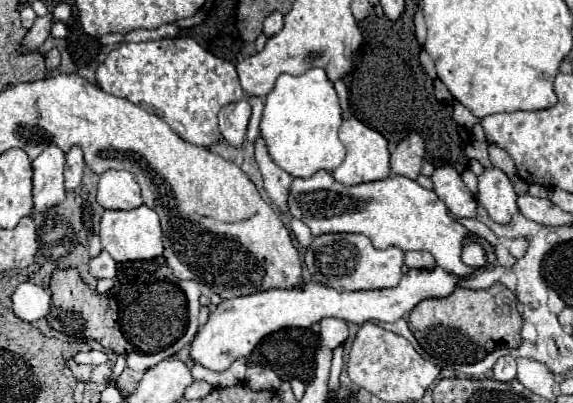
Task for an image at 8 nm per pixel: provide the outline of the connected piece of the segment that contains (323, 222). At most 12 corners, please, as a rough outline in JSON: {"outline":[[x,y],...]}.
{"outline":[[293,179],[289,213],[315,237],[429,251],[453,275],[469,231],[413,179]]}

